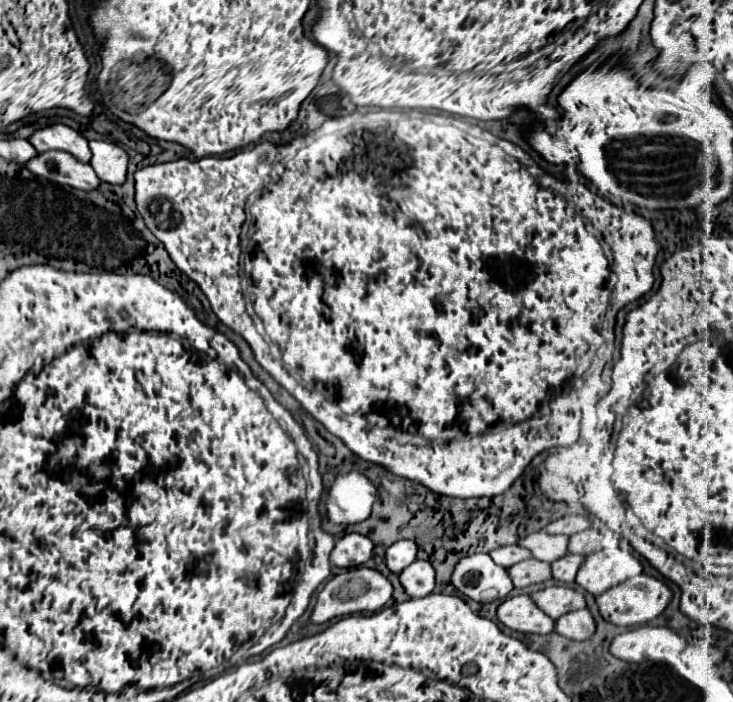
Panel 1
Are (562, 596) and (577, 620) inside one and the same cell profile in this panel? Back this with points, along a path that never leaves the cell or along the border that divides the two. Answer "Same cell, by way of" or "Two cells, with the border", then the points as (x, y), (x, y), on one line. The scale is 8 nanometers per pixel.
Two cells, with the border (555, 620), (562, 618), (564, 615), (566, 615), (566, 613), (571, 613), (572, 611), (587, 608)

